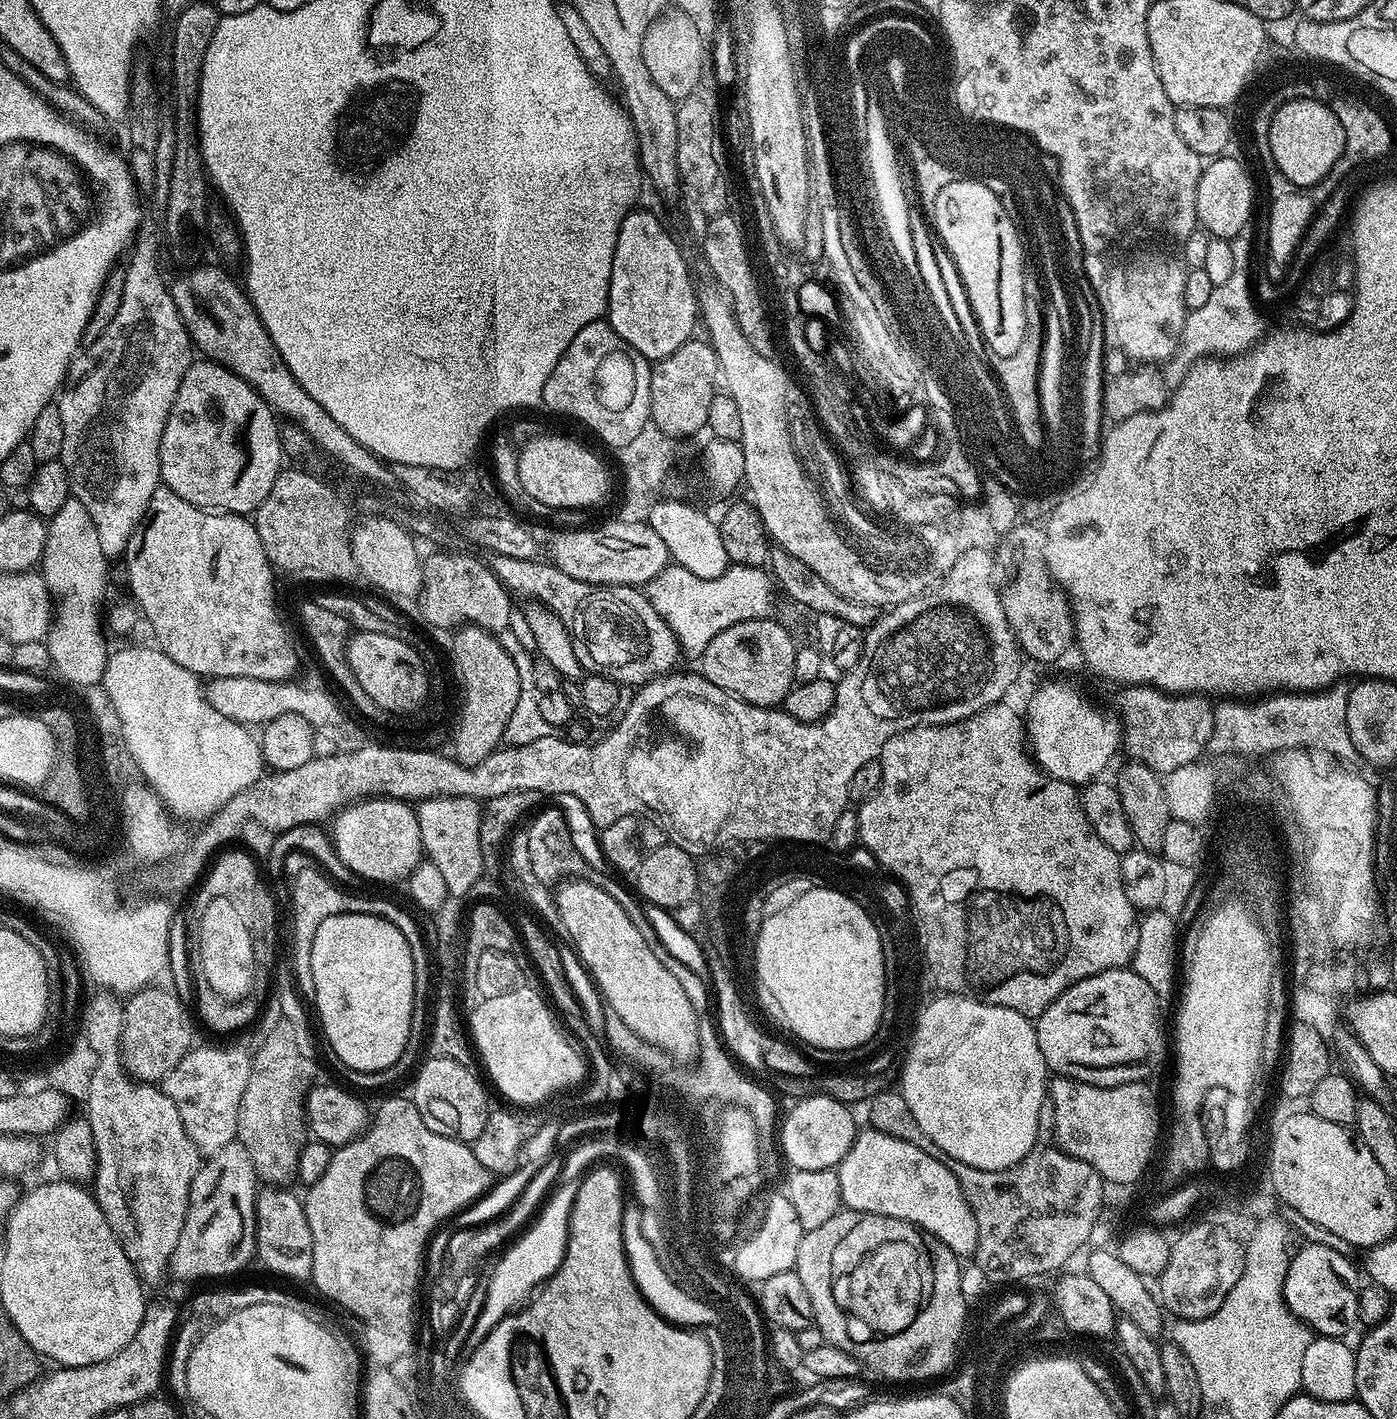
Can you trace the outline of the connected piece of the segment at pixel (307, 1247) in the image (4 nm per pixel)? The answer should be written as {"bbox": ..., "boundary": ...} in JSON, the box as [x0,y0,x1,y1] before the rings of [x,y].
{"bbox":[256,1186,313,1279],"boundary":[[[280,1186],[263,1187],[256,1197],[256,1251],[258,1260],[272,1272],[280,1272],[288,1278],[300,1279],[311,1275],[313,1266],[313,1234],[310,1233],[309,1223],[306,1222],[303,1201],[286,1188]]]}

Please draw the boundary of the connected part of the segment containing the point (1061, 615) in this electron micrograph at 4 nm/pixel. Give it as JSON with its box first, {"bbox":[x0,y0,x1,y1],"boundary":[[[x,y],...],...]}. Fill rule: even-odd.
{"bbox":[1003,556,1074,664],"boundary":[[[1024,556],[1018,571],[1011,573],[1008,589],[1003,589],[1004,609],[1014,630],[1021,653],[1040,664],[1060,660],[1074,644],[1074,613],[1065,608],[1064,597],[1055,591],[1044,564],[1036,557]]]}

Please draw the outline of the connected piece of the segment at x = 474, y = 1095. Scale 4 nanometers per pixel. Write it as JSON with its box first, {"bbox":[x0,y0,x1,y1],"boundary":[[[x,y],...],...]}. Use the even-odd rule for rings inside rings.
{"bbox":[410,1057,490,1142],"boundary":[[[434,1057],[425,1061],[424,1065],[421,1063],[415,1069],[416,1085],[410,1093],[418,1114],[422,1114],[422,1122],[427,1128],[434,1130],[434,1134],[465,1142],[476,1140],[486,1127],[486,1118],[490,1111],[488,1092],[484,1089],[485,1081],[480,1081],[471,1072],[473,1069],[469,1065],[459,1064],[450,1058]]]}

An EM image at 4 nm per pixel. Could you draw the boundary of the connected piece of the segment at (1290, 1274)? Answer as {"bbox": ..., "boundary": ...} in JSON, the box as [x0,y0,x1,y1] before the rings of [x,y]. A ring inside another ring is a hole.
{"bbox":[1284,1244,1358,1337],"boundary":[[[1308,1244],[1300,1253],[1293,1255],[1288,1262],[1286,1278],[1284,1279],[1284,1304],[1292,1311],[1292,1315],[1301,1324],[1308,1325],[1313,1333],[1321,1336],[1347,1337],[1352,1327],[1357,1327],[1358,1321],[1358,1283],[1356,1284],[1358,1268],[1351,1264],[1342,1253],[1328,1244]]]}

